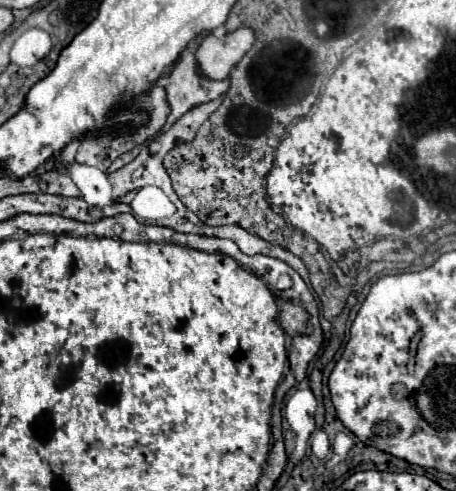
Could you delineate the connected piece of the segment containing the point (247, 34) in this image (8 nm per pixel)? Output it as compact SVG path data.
M242 26L234 32L226 32L222 38L208 34L196 50L200 72L212 80L224 80L238 60L252 48L254 30Z

